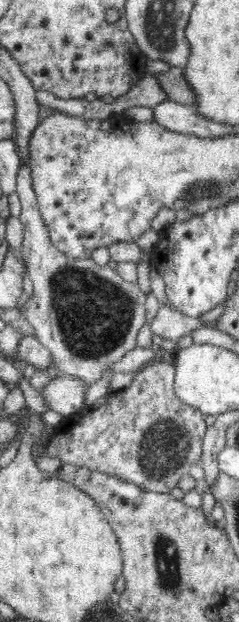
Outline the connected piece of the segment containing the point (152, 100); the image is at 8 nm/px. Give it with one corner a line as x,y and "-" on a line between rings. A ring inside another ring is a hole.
145,72
125,95
119,95
113,105
107,105
107,111
117,115
117,111
133,107
155,108
165,101
168,101
168,97
161,82
151,72

